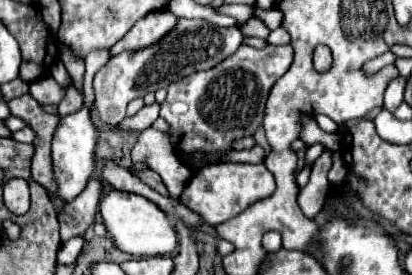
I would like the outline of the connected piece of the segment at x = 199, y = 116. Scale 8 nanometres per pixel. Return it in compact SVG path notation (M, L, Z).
M242 44L236 54L218 66L172 82L162 102L160 116L172 126L174 152L226 152L236 138L252 136L262 124L270 88L290 68L292 60L292 46L266 46L256 50Z

